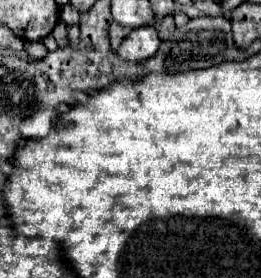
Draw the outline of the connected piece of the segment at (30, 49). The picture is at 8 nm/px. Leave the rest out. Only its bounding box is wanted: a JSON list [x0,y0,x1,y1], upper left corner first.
[25,42,47,60]

